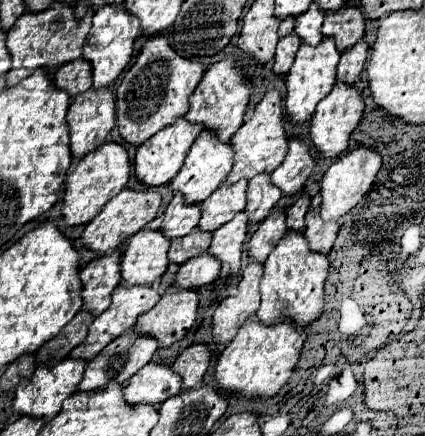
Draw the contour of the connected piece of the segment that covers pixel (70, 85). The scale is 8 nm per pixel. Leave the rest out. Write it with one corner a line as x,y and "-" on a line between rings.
73,60
73,64
63,64
55,72
55,86
57,88
67,88
69,96
75,96
79,92
85,92
93,86
91,82
91,64
81,60

